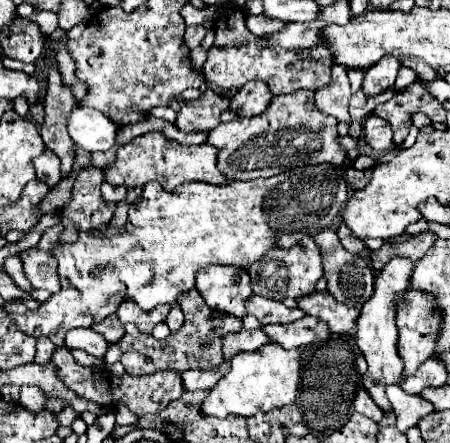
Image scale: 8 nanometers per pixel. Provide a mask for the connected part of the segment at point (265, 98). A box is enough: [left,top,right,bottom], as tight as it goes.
[230,80,272,116]

